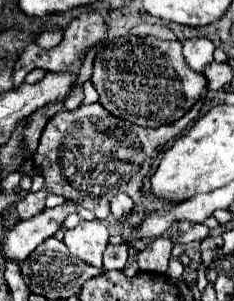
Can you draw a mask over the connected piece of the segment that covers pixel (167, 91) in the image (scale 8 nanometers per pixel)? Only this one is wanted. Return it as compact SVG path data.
M137 35L117 37L99 49L91 83L99 93L99 103L111 115L141 127L161 127L181 119L207 89L205 77L187 67L179 41Z

